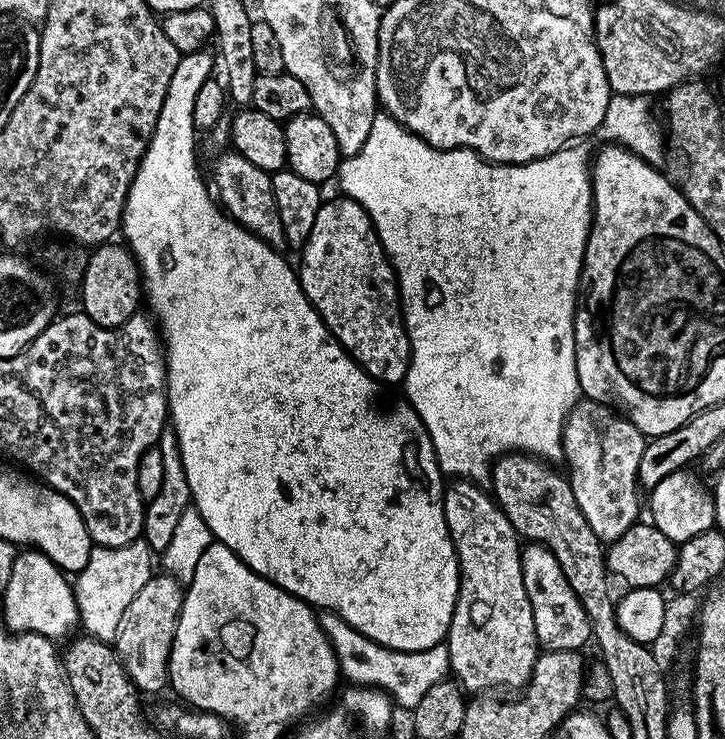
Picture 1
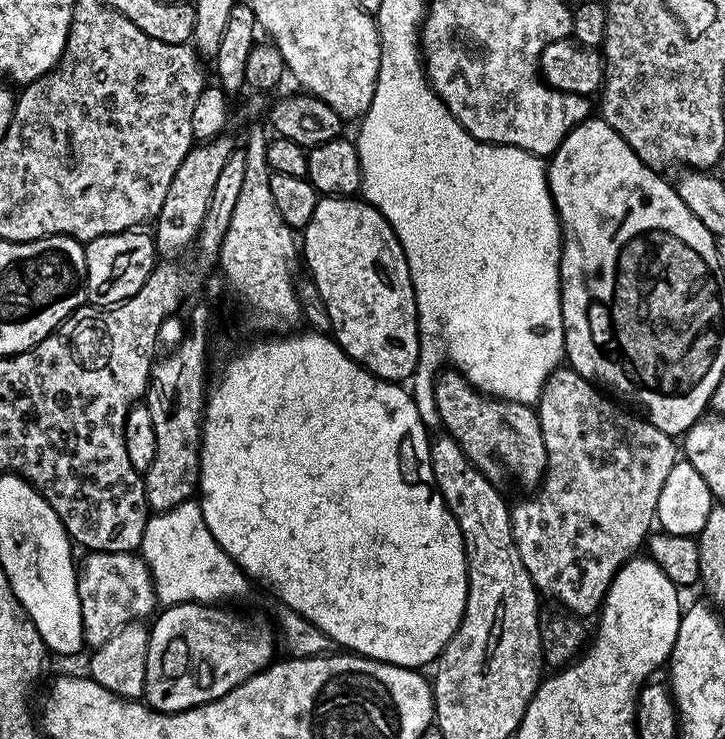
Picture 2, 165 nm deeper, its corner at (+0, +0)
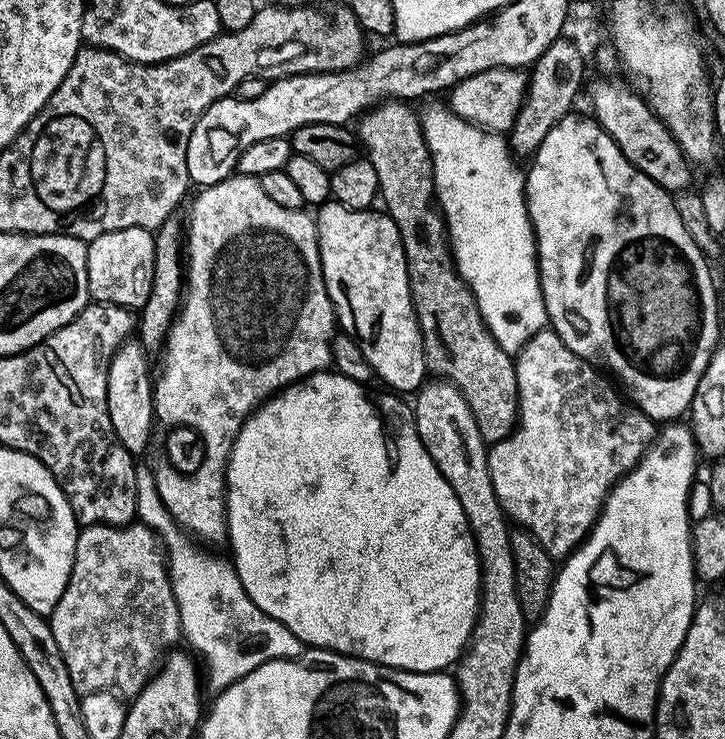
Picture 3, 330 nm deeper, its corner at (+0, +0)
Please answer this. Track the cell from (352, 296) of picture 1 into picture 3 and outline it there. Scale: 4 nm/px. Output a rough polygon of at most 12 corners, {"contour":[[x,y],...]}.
{"contour":[[319,205],[339,331],[393,393],[425,383],[398,226]]}

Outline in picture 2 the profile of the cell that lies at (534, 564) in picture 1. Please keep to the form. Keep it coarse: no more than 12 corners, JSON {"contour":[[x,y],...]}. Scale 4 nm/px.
{"contour":[[557,370],[540,496],[510,508],[537,593],[603,605],[588,536],[643,545],[673,437]]}

